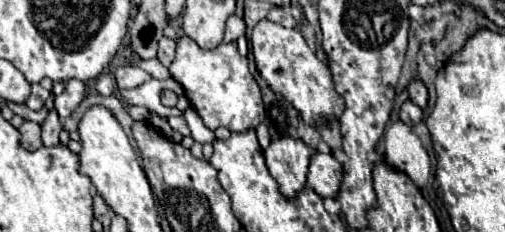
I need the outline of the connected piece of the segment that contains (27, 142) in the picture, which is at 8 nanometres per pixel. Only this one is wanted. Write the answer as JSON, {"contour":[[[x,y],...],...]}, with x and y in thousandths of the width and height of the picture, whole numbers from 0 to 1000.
{"contour":[[[46,526],[46,543],[38,552],[42,569],[42,629],[50,647],[73,647],[81,638],[81,543],[65,534],[65,526]]]}

